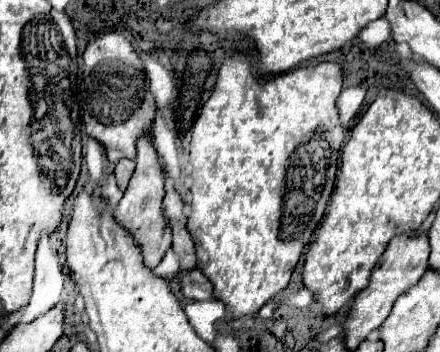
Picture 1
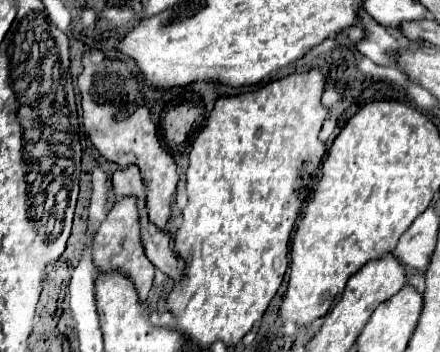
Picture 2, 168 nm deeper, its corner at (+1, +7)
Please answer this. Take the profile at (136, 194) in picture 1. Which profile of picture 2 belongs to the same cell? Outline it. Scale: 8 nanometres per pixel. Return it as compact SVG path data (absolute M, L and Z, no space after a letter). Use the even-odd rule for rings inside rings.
M123 197L119 199L113 209L109 211L107 219L101 223L95 239L93 239L93 261L97 265L99 271L111 271L111 269L119 269L125 275L129 275L133 279L133 283L137 285L139 291L139 299L145 301L147 293L153 285L153 273L155 267L153 263L147 259L143 243L141 243L141 221L139 221L139 207L137 207L137 197Z

